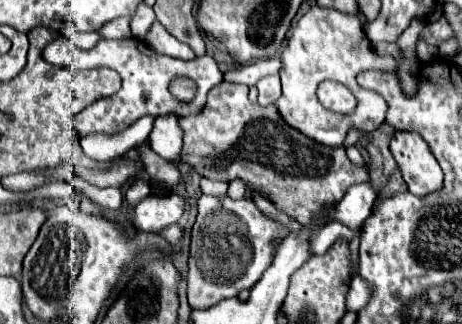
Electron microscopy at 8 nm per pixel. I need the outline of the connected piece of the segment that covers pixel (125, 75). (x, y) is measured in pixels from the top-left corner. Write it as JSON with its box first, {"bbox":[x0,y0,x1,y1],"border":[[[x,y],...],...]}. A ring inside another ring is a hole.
{"bbox":[42,34,222,136],"border":[[[60,34],[42,52],[44,52],[44,60],[48,64],[80,64],[82,62],[82,70],[106,66],[106,68],[112,68],[120,74],[122,88],[118,94],[114,94],[110,98],[96,100],[94,104],[84,108],[84,136],[90,132],[104,132],[104,134],[122,132],[124,128],[128,128],[130,124],[134,124],[142,116],[158,118],[158,116],[172,114],[172,112],[178,116],[200,114],[200,110],[206,104],[208,90],[222,82],[222,72],[218,70],[216,60],[212,56],[202,56],[202,58],[194,58],[194,60],[186,62],[186,60],[178,60],[172,56],[156,54],[154,50],[146,48],[146,44],[142,40],[134,40],[134,38],[100,40],[92,50],[80,50],[66,36]],[[178,76],[188,76],[188,78],[196,80],[198,92],[196,92],[194,102],[182,104],[182,102],[176,102],[174,96],[170,94],[168,84],[170,84],[170,80],[174,80]]]}

